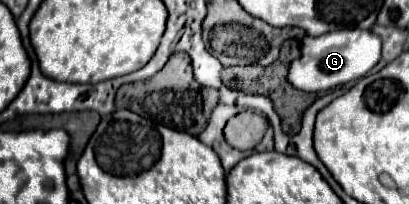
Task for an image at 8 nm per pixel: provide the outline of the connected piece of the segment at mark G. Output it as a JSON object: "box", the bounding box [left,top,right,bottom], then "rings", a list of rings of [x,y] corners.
{"box":[288,29,380,91],"rings":[[[360,29],[330,31],[320,37],[302,39],[302,55],[294,59],[288,69],[288,83],[300,91],[326,91],[336,85],[364,77],[380,61],[380,37]]]}

